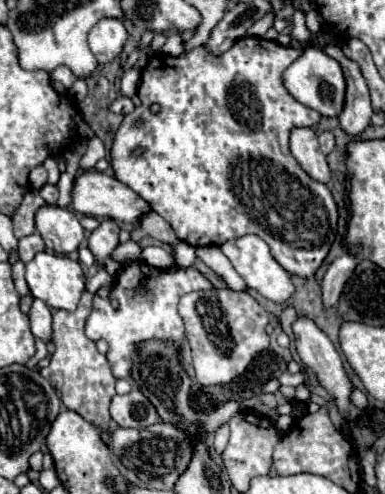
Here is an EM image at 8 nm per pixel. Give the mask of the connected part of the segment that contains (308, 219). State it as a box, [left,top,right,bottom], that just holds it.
[112,37,338,279]

